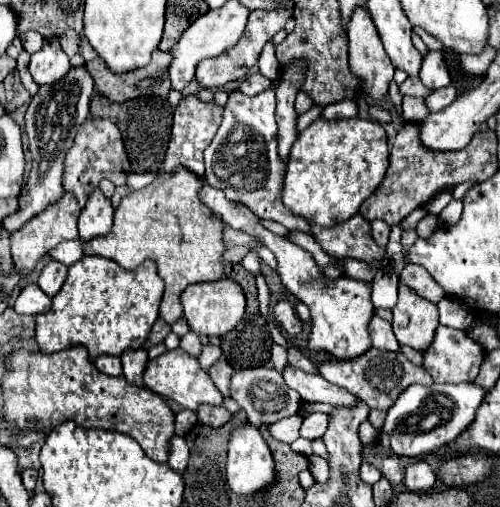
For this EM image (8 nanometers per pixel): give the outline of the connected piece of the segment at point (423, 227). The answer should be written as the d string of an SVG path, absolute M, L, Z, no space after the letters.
M428 213L416 226L417 235L420 238L428 238L438 227L438 217Z

